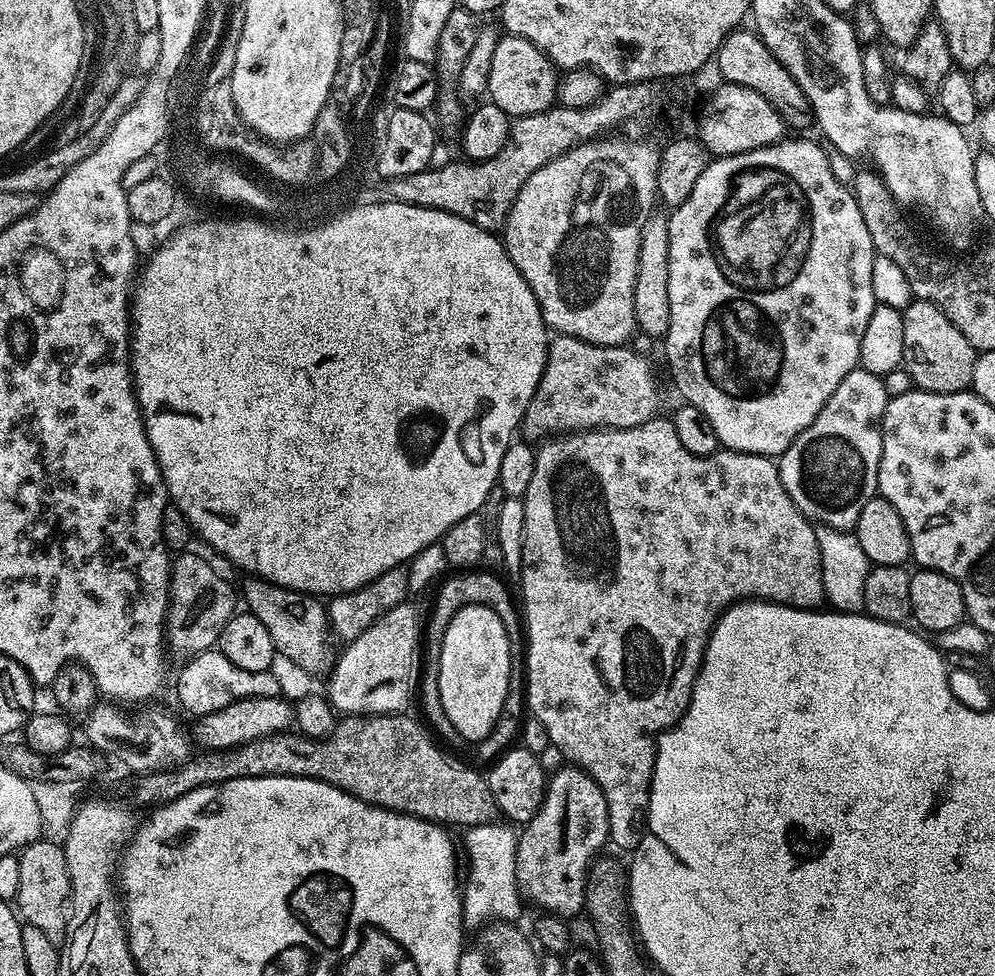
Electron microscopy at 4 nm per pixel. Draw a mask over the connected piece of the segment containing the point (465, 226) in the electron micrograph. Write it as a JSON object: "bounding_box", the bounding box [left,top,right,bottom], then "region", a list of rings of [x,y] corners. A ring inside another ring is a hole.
{"bounding_box":[130,199,550,598],"region":[[[385,199],[375,208],[360,208],[360,212],[351,212],[344,220],[328,224],[328,228],[319,228],[317,232],[304,232],[300,236],[280,236],[272,229],[271,223],[260,220],[222,220],[223,218],[200,218],[197,224],[188,224],[180,228],[168,241],[161,243],[147,257],[148,265],[141,267],[134,291],[130,296],[130,367],[132,387],[136,394],[136,404],[140,407],[140,417],[144,420],[144,429],[150,446],[156,455],[168,498],[188,519],[188,524],[197,537],[200,536],[220,556],[253,577],[268,580],[283,588],[295,592],[307,592],[317,598],[340,596],[344,592],[353,592],[378,578],[386,570],[407,565],[423,548],[437,543],[454,522],[462,518],[475,516],[488,501],[490,490],[498,484],[498,466],[502,466],[502,454],[510,446],[518,429],[523,425],[526,406],[534,398],[534,390],[542,378],[544,363],[548,357],[550,329],[544,323],[538,302],[518,266],[509,258],[503,243],[493,233],[488,232],[469,220],[458,218],[449,212],[437,208],[423,208],[417,204],[399,204],[396,200]]]}

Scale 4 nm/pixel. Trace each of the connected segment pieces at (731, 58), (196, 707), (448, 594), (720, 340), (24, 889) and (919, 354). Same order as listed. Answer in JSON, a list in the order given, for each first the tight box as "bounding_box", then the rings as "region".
[{"bounding_box":[714,31,814,129],"region":[[[732,31],[722,41],[720,49],[716,52],[714,64],[720,67],[720,72],[724,75],[723,79],[729,84],[746,86],[750,90],[762,94],[762,98],[769,100],[776,108],[776,113],[783,118],[789,129],[811,125],[814,120],[812,107],[808,105],[806,94],[802,94],[798,82],[794,82],[792,75],[778,63],[774,54],[765,46],[764,41],[755,31],[744,31]]]},{"bounding_box":[176,650,280,718],"region":[[[219,650],[199,652],[187,661],[188,665],[180,672],[176,680],[176,696],[180,704],[192,715],[199,718],[214,710],[222,710],[222,706],[230,706],[230,702],[242,698],[270,698],[279,696],[280,688],[274,674],[270,671],[251,672],[242,670],[242,666],[234,666],[230,658],[226,658]]]},{"bounding_box":[418,570,526,745],"region":[[[460,570],[441,586],[436,592],[436,601],[432,604],[432,617],[426,620],[426,648],[427,651],[422,656],[422,667],[420,669],[420,686],[418,689],[418,704],[424,707],[423,719],[430,725],[431,731],[445,745],[461,743],[460,735],[452,729],[452,723],[446,718],[446,710],[442,710],[442,698],[438,690],[438,668],[440,667],[440,643],[446,634],[446,630],[450,626],[450,622],[454,618],[454,614],[458,614],[458,610],[462,610],[471,604],[478,606],[486,606],[490,610],[494,610],[494,614],[498,614],[498,618],[502,618],[502,626],[506,626],[506,634],[510,642],[510,650],[512,651],[512,677],[510,678],[510,686],[508,687],[508,697],[504,703],[504,715],[500,717],[498,725],[498,737],[504,743],[509,745],[514,738],[521,735],[520,715],[526,712],[526,628],[522,623],[521,613],[518,611],[518,604],[512,601],[512,596],[508,593],[508,588],[502,581],[496,577],[497,573],[492,570]]]},{"bounding_box":[662,139,877,458],"region":[[[781,139],[778,144],[750,150],[733,156],[713,159],[702,170],[702,178],[694,182],[694,190],[682,206],[667,217],[668,257],[670,258],[670,330],[662,341],[668,355],[668,368],[678,391],[687,403],[698,406],[714,425],[721,445],[734,452],[755,452],[769,458],[779,457],[818,418],[818,410],[826,406],[830,394],[838,390],[838,382],[853,372],[860,363],[862,333],[870,314],[876,309],[874,285],[870,283],[870,270],[877,253],[872,246],[870,230],[862,222],[862,210],[846,186],[832,173],[828,156],[812,140]]]},{"bounding_box":[14,838,72,946],"region":[[[41,838],[27,845],[19,853],[19,858],[22,875],[14,908],[20,920],[24,924],[38,926],[38,930],[42,930],[42,934],[46,934],[50,942],[58,946],[63,945],[70,932],[70,901],[72,899],[70,874],[66,870],[63,847],[55,839]]]},{"bounding_box":[903,299,977,392],"region":[[[913,299],[907,308],[903,309],[904,343],[903,367],[910,374],[913,385],[922,392],[962,392],[972,383],[974,362],[977,358],[976,349],[966,342],[962,330],[942,314],[937,304],[925,300]]]}]

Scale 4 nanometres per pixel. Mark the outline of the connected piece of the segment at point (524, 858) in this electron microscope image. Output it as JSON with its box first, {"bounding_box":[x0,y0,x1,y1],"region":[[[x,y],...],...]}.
{"bounding_box":[516,766,608,918],"region":[[[564,766],[553,780],[551,777],[547,781],[544,801],[538,814],[534,814],[534,818],[523,825],[516,841],[516,884],[520,887],[521,897],[556,917],[569,918],[579,912],[581,915],[585,911],[584,888],[588,884],[589,867],[601,851],[599,848],[604,840],[606,844],[608,839],[608,807],[598,782],[590,779],[581,768]]]}

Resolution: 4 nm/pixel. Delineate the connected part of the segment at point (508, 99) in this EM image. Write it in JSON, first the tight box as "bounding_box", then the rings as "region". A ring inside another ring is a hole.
{"bounding_box":[486,35,558,118],"region":[[[501,35],[490,62],[486,96],[491,103],[498,105],[509,118],[538,114],[557,103],[557,87],[558,69],[542,49],[521,36]]]}

